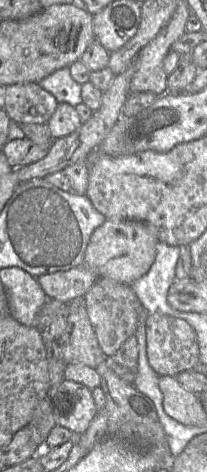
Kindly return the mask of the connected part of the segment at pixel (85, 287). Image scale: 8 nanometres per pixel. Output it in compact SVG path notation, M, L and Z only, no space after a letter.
M77 266L66 271L37 277L48 299L63 303L70 303L76 298L84 298L97 279L99 279L98 275L86 266Z

